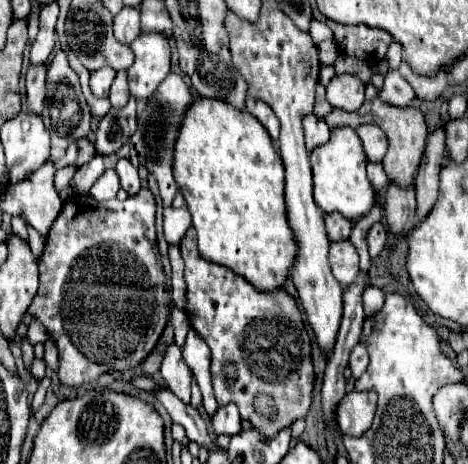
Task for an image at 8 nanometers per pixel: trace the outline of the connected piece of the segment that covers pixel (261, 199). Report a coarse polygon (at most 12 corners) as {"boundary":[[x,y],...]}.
{"boundary":[[198,96],[172,168],[200,256],[258,290],[296,258],[284,166]]}

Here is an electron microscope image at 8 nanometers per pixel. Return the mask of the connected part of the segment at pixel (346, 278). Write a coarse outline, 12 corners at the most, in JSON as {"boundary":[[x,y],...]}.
{"boundary":[[350,240],[330,244],[334,278],[348,288],[360,274]]}

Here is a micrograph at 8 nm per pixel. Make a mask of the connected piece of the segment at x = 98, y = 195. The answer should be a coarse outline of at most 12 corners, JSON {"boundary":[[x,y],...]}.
{"boundary":[[106,172],[94,182],[96,200],[112,200],[120,190],[118,174]]}

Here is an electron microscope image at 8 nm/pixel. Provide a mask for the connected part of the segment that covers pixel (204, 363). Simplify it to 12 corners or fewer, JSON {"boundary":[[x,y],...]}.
{"boundary":[[194,330],[182,358],[200,386],[206,414],[218,404],[212,392],[210,348]]}

